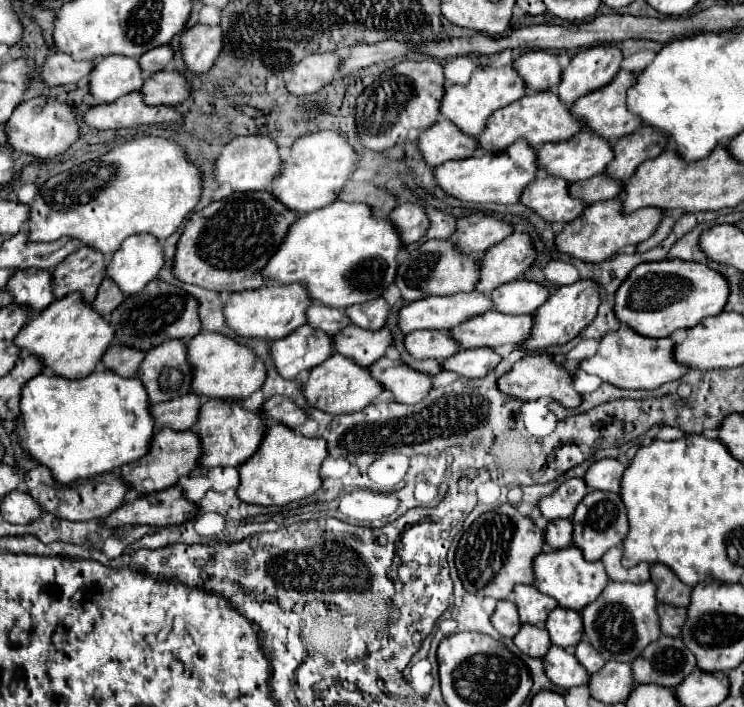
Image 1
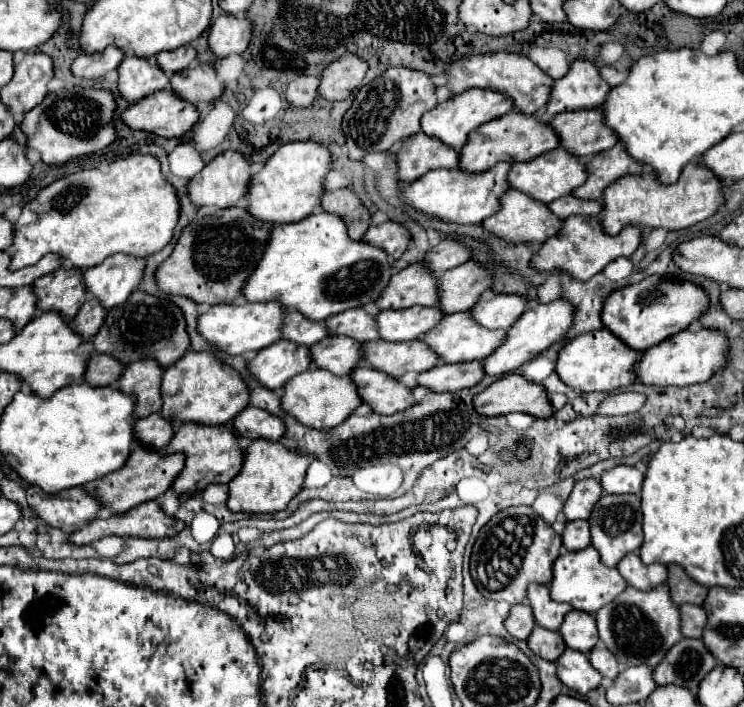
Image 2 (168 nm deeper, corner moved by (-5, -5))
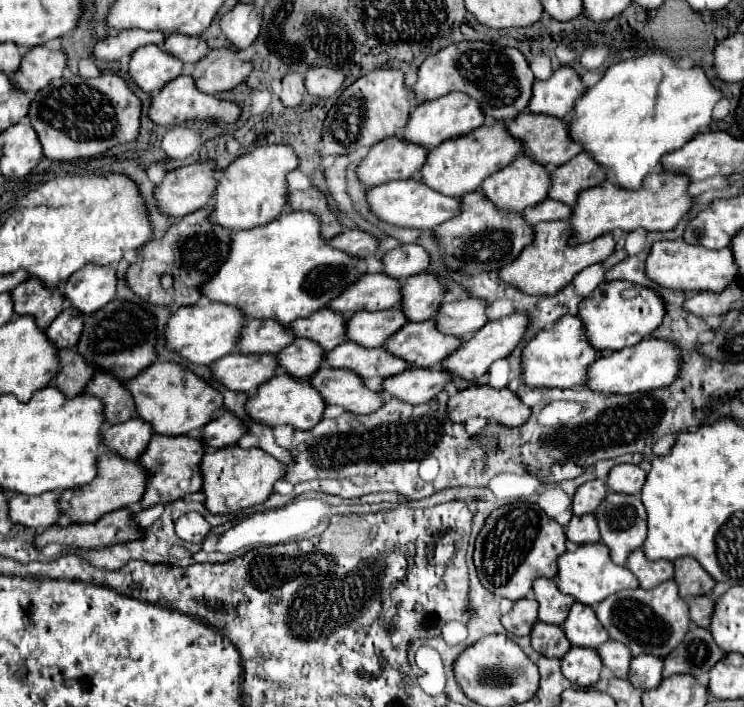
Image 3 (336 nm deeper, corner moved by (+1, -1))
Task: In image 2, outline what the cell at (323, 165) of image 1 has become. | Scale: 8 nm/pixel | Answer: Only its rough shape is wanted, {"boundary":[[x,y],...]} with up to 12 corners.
{"boundary":[[282,145],[252,175],[246,211],[294,223],[322,199],[330,153]]}

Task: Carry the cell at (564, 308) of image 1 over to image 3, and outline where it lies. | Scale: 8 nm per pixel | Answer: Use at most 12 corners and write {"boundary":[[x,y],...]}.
{"boundary":[[528,319],[490,321],[442,361],[474,381],[524,339]]}

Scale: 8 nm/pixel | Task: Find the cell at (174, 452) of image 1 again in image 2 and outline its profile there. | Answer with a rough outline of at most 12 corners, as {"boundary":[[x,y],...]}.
{"boundary":[[134,443],[122,469],[86,483],[112,513],[166,493],[184,455]]}

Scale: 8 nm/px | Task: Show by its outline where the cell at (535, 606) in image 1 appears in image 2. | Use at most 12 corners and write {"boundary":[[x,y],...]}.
{"boundary":[[530,585],[528,601],[536,623],[558,631],[568,603],[550,597],[546,585]]}

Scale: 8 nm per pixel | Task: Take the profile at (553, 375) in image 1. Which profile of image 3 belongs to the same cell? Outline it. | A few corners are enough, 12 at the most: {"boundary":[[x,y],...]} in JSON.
{"boundary":[[470,385],[448,399],[448,417],[524,425],[532,409],[508,387]]}

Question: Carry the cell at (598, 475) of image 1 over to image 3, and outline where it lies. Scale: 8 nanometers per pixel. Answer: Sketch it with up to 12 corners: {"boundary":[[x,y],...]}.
{"boundary":[[616,465],[606,485],[616,493],[638,495],[646,473],[638,465]]}

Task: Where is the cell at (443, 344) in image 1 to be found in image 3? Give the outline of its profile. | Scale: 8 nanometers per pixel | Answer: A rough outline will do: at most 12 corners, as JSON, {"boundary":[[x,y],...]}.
{"boundary":[[348,341],[326,353],[330,367],[362,379],[392,377],[410,367],[386,347]]}

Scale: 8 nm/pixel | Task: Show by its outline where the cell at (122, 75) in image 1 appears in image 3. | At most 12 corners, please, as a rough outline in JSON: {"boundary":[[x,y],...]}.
{"boundary":[[158,45],[136,49],[128,63],[134,85],[160,91],[182,63]]}

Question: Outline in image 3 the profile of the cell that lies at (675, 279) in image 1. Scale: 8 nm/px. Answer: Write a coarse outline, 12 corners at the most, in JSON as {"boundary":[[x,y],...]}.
{"boundary":[[604,281],[580,303],[590,343],[620,351],[660,325],[664,299]]}

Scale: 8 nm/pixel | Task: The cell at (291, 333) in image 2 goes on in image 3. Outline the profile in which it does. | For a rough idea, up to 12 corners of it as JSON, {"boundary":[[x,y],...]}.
{"boundary":[[250,319],[242,353],[278,355],[294,339],[276,319]]}

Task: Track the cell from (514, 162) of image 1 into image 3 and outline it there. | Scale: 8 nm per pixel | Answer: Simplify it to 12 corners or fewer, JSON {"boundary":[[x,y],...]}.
{"boundary":[[420,179],[368,191],[378,219],[432,229],[460,215],[460,199]]}

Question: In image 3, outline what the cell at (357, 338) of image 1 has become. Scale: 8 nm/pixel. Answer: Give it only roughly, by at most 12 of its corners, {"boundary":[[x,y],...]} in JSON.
{"boundary":[[296,339],[278,363],[298,379],[312,379],[324,355],[316,343]]}

